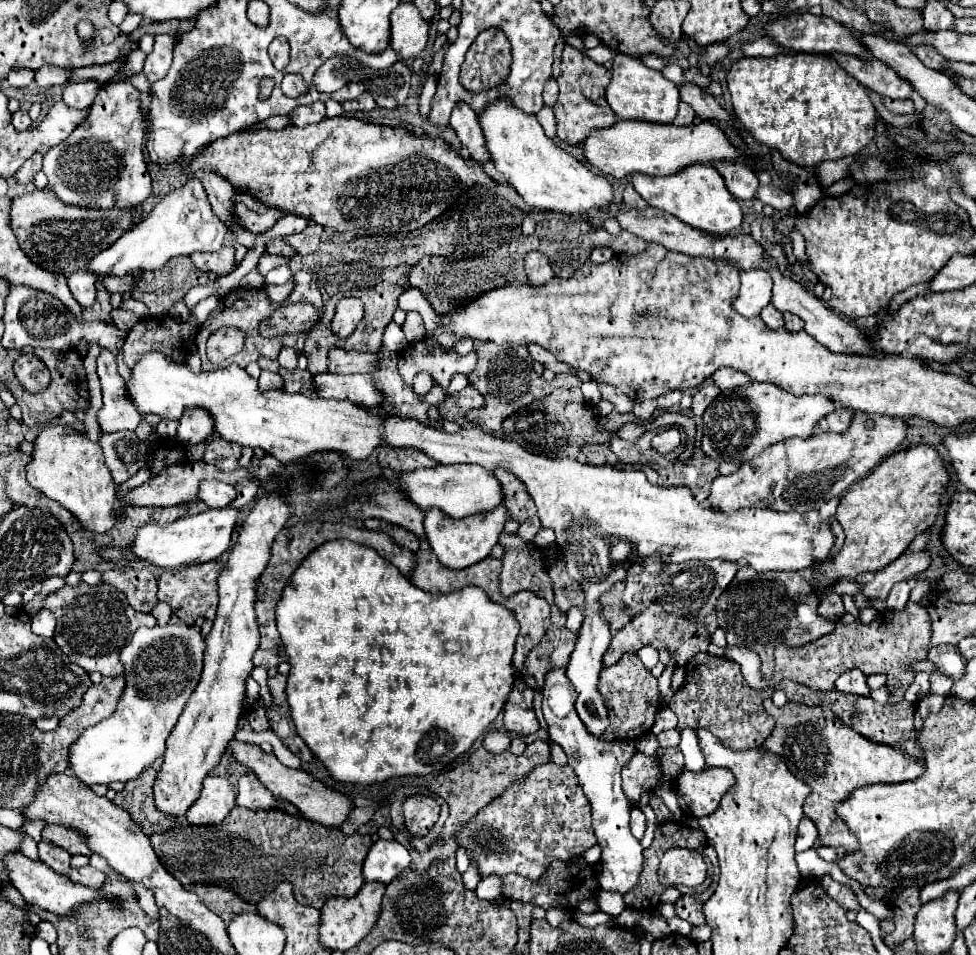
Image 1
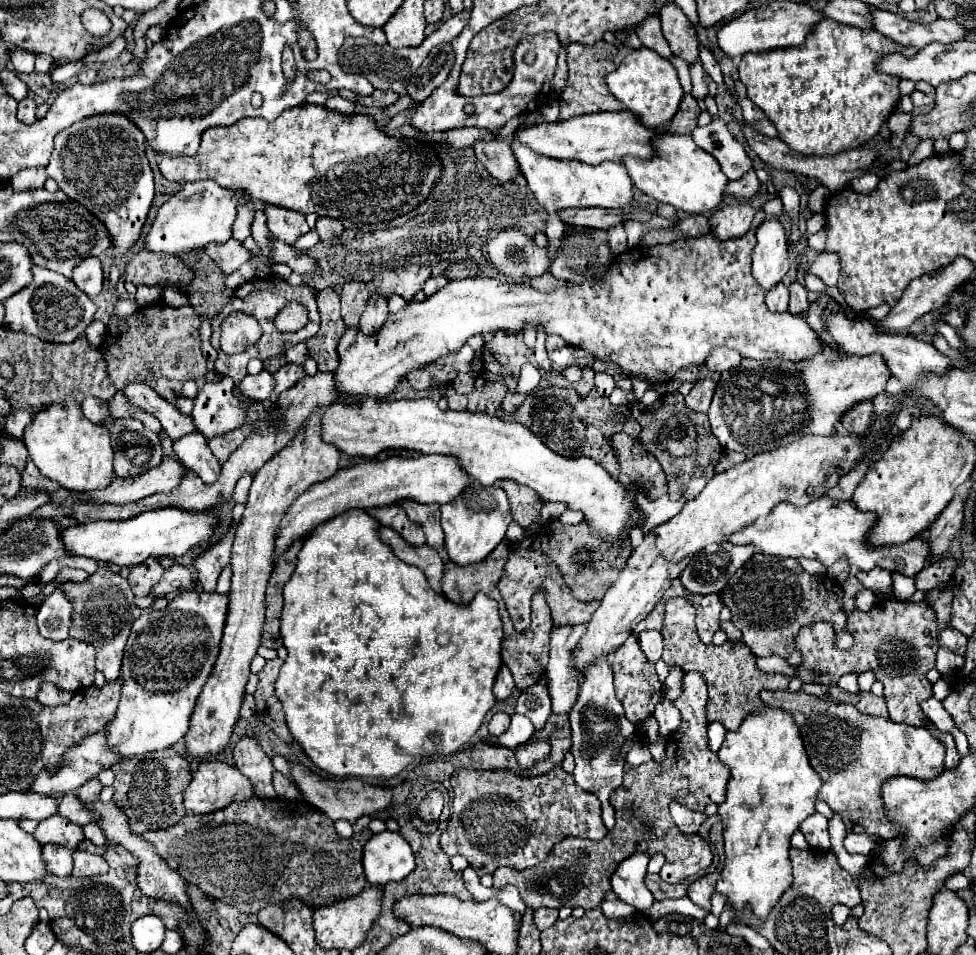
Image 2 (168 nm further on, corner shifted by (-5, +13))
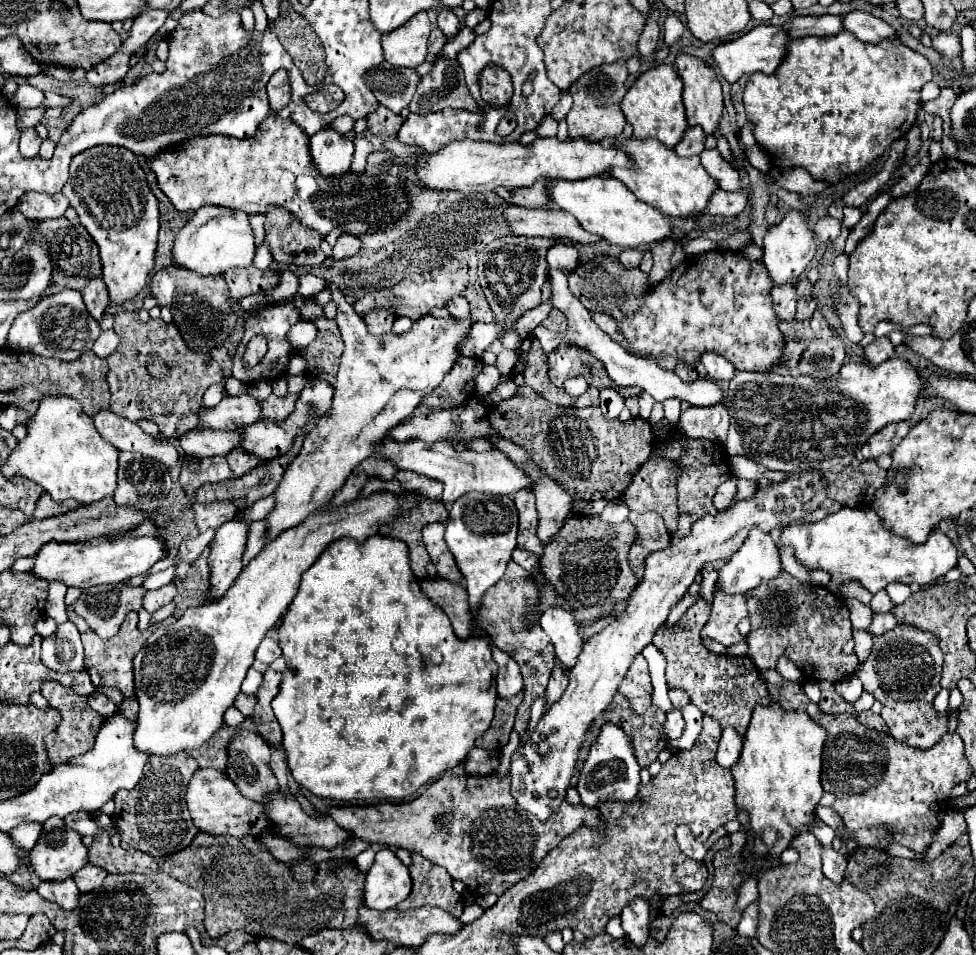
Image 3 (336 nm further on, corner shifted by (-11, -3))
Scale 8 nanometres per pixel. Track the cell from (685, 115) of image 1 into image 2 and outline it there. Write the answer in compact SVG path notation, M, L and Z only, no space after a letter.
M686 94L678 112L676 112L676 116L668 124L668 132L672 132L672 134L692 134L692 130L696 128L700 112L702 110L700 110L696 98L692 94Z

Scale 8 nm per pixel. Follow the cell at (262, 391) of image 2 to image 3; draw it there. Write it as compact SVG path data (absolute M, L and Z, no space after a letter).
M226 396L218 406L202 410L200 424L204 428L214 428L214 430L234 430L236 426L248 426L260 420L262 406L260 402L250 396Z

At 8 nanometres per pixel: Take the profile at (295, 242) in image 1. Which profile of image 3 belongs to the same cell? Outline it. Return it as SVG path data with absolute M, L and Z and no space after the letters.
M342 234L342 236L336 240L336 246L332 248L332 258L340 260L340 258L354 256L360 248L362 248L360 238L356 238L356 236L352 236L352 234Z

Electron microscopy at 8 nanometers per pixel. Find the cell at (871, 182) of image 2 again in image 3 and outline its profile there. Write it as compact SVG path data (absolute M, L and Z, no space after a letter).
M845 206L843 209L843 215L844 215L842 220L843 225L851 229L860 221L862 212L860 208L858 210L858 208L855 207Z

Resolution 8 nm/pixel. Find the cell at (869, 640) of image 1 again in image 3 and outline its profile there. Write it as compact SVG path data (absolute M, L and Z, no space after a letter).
M898 624L896 628L874 636L872 654L854 672L862 680L866 692L882 702L882 718L890 728L890 736L908 746L922 750L932 748L948 732L948 716L934 710L932 700L940 692L942 652L938 638L916 626Z

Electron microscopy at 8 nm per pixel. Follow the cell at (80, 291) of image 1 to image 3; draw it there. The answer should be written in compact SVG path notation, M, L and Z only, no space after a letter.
M94 278L88 282L88 286L82 290L82 298L84 298L84 304L88 308L88 312L94 316L94 320L102 322L102 316L108 308L108 290L106 290L106 284L102 278Z

